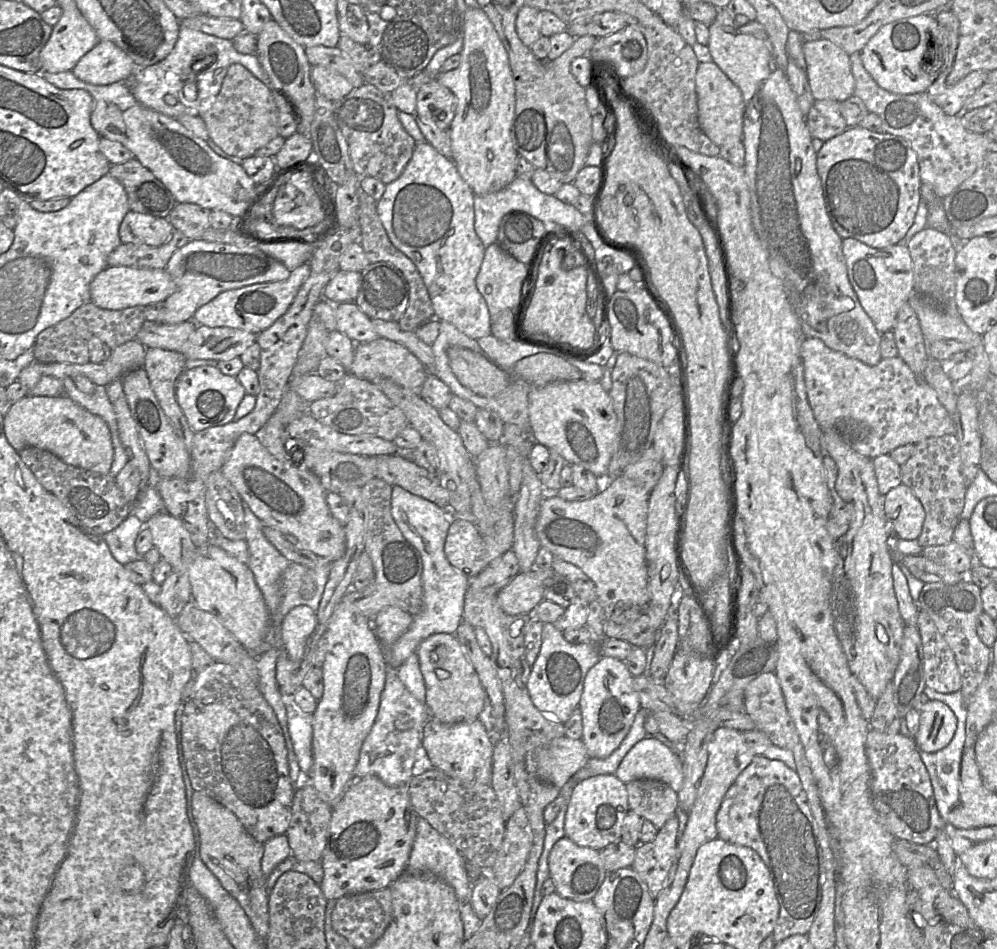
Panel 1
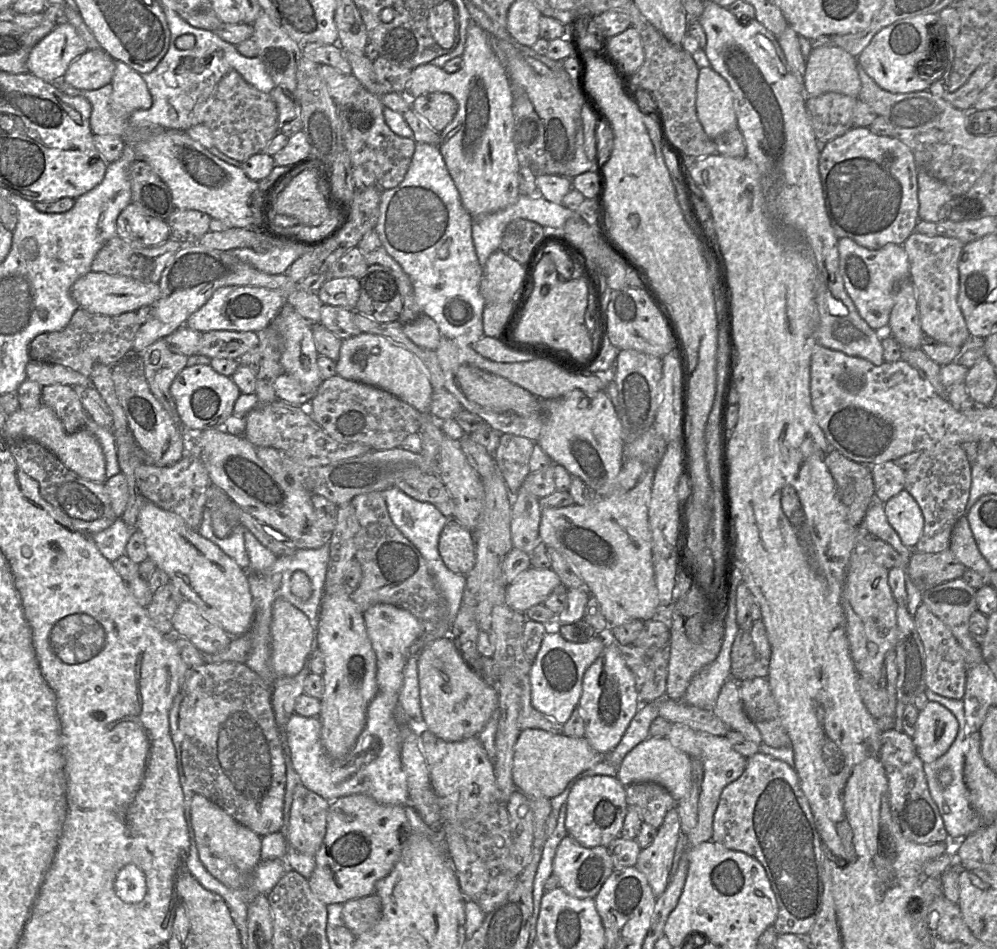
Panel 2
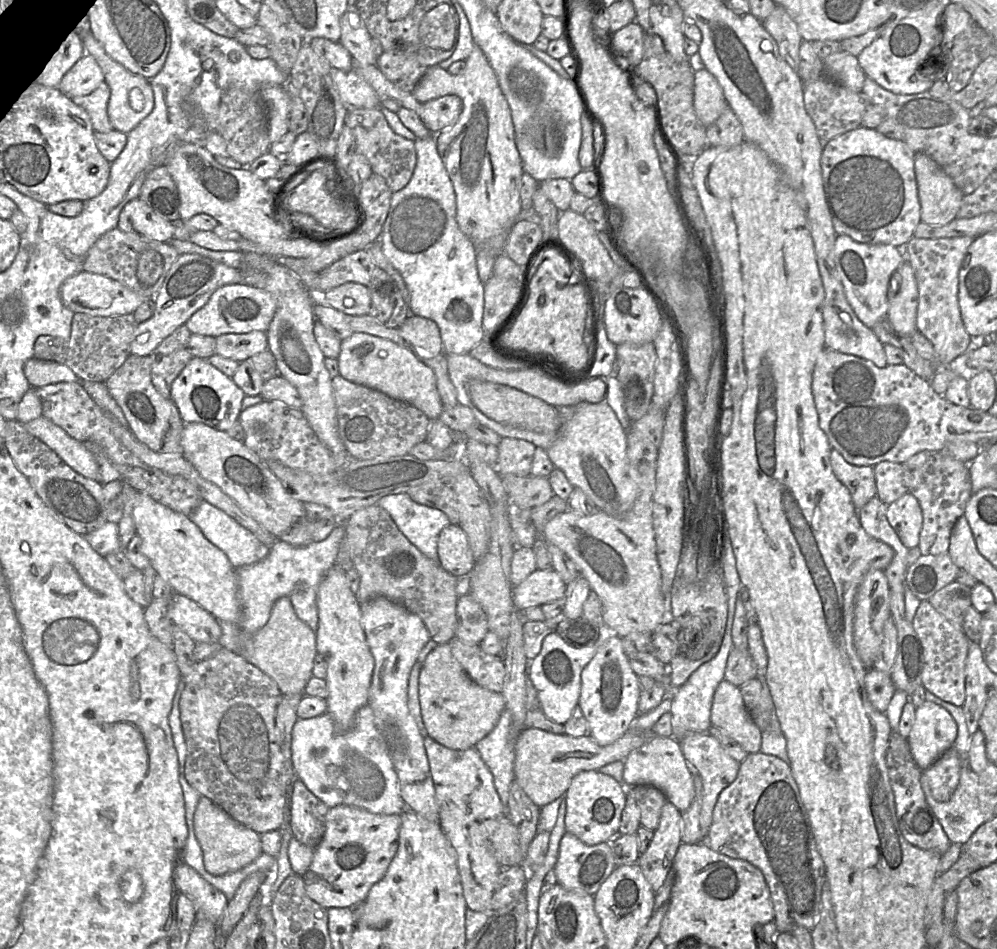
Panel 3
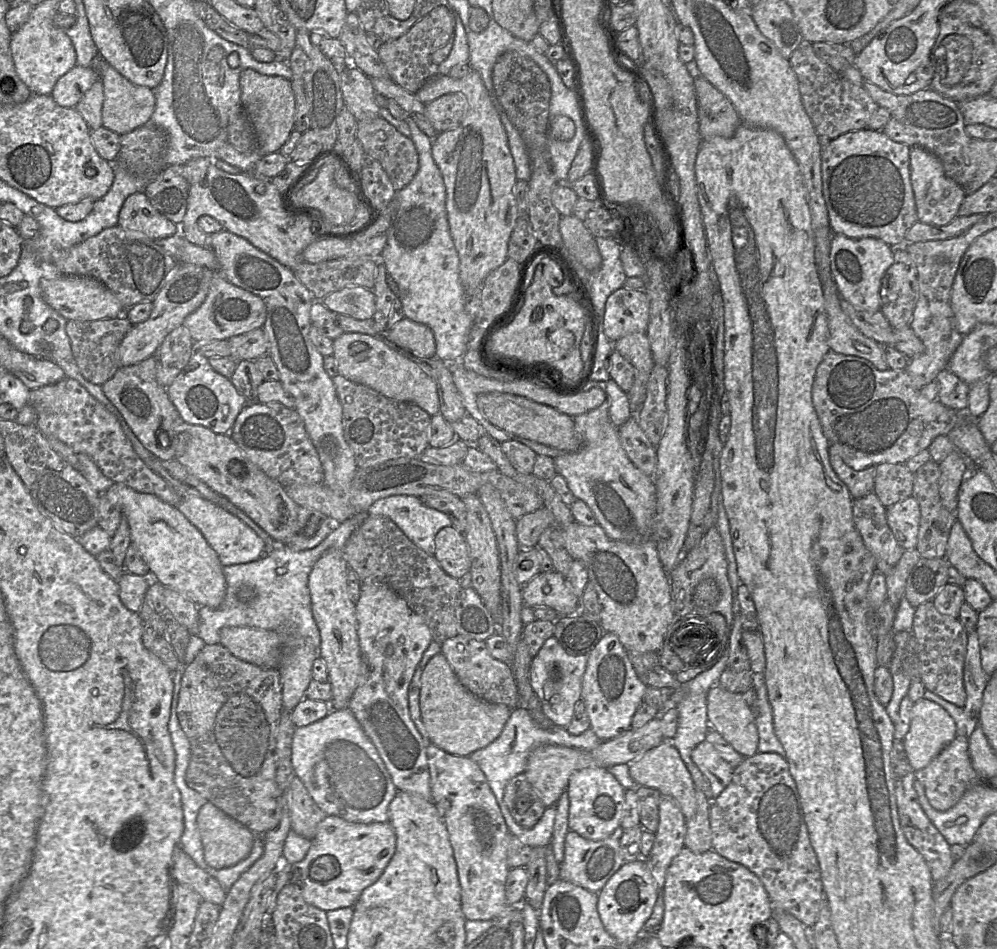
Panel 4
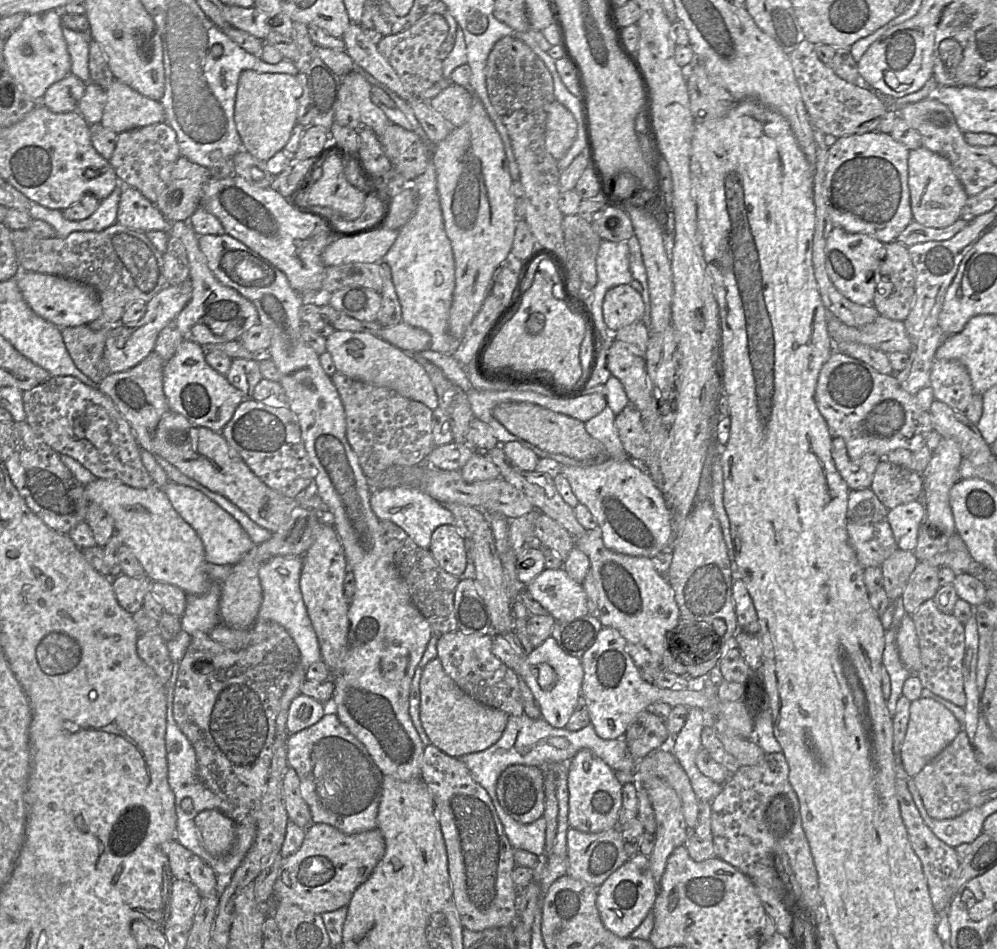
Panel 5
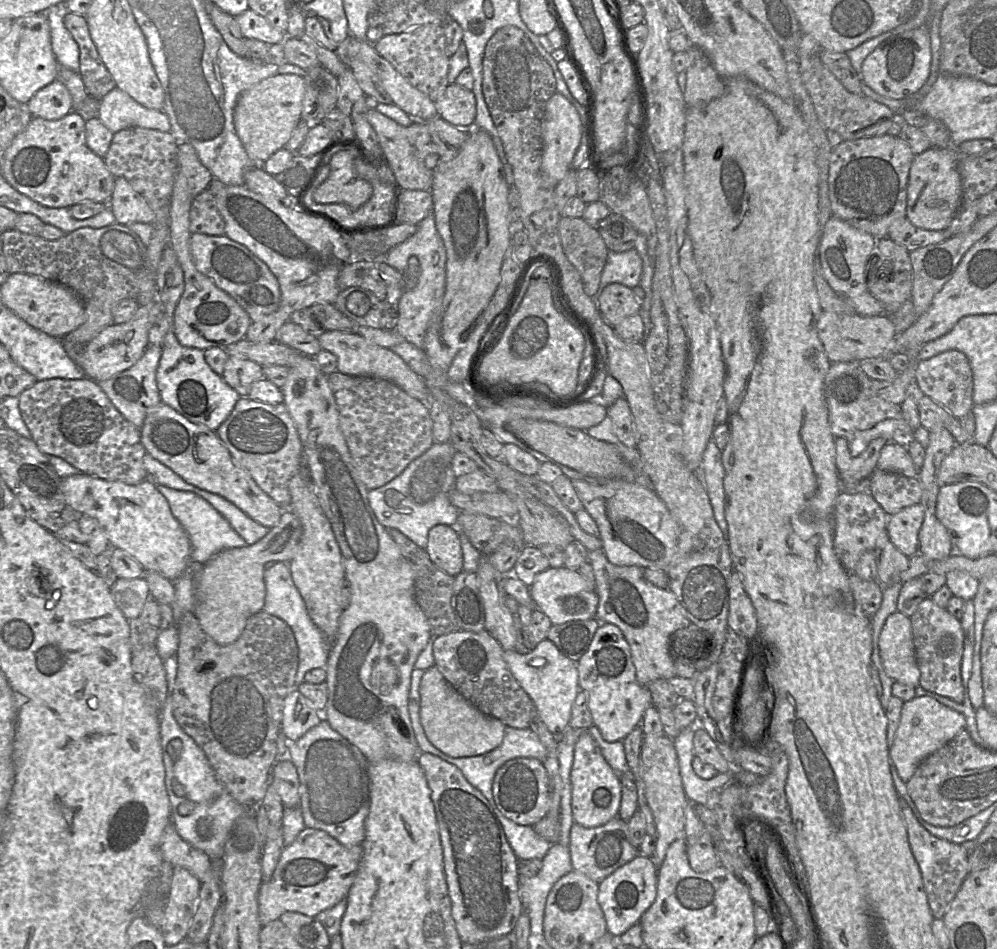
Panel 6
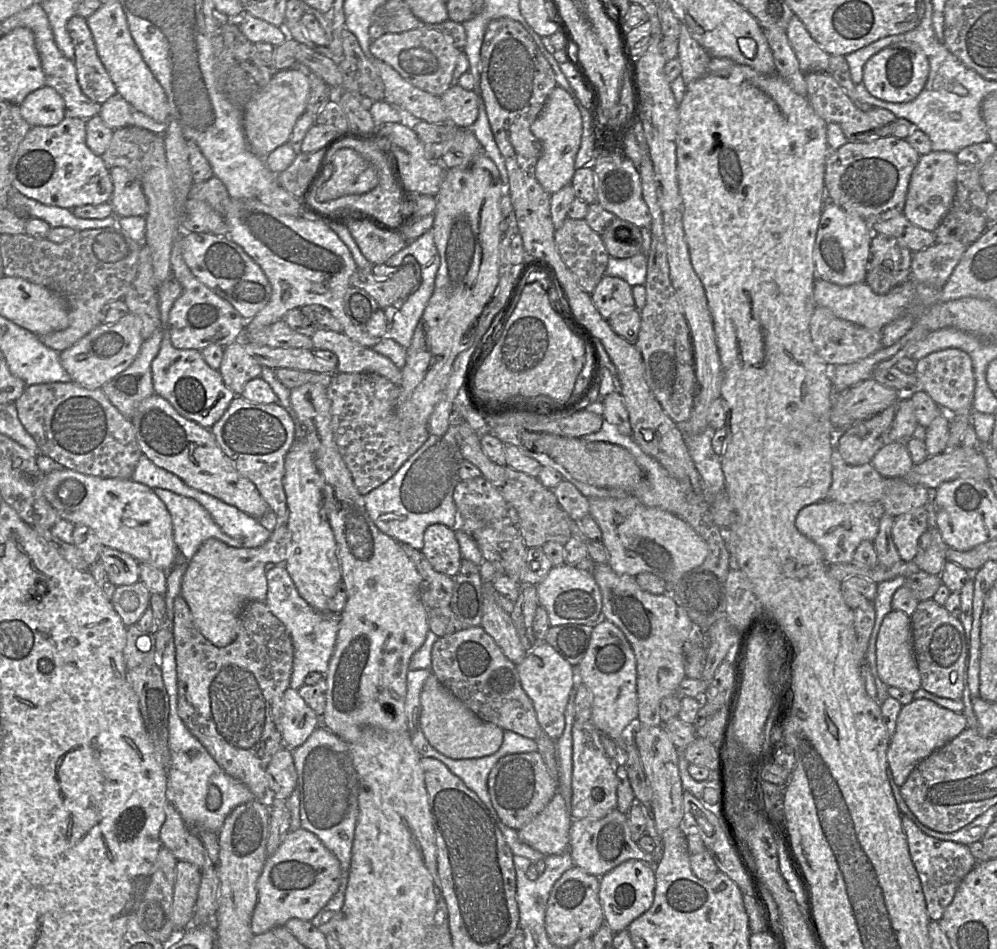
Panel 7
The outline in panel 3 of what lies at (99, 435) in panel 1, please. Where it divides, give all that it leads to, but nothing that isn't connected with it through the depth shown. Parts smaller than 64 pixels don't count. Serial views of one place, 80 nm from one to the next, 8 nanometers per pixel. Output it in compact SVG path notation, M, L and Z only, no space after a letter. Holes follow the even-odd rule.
M42 415L22 425L30 434L53 450L75 472L99 482L99 466L87 444L70 437L62 428Z

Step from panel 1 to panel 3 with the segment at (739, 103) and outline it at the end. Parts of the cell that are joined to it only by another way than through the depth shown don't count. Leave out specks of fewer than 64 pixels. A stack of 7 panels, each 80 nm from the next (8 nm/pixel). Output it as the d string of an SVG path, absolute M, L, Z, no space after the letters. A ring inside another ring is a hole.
M707 69L694 73L694 110L702 125L713 124L729 107L717 79Z

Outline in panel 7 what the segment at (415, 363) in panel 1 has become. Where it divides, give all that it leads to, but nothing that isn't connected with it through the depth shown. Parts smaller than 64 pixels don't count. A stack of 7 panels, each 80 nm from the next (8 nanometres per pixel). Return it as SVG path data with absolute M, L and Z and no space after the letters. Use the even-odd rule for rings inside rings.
M317 329L311 337L314 350L329 350L338 358L339 373L376 373L400 385L401 369L390 359L352 341L343 332Z

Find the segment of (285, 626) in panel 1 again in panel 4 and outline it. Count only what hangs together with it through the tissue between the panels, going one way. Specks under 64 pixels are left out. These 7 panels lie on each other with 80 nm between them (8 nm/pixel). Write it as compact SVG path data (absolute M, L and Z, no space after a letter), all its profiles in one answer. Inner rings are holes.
M223 627L220 630L220 644L237 658L251 664L277 669L282 684L283 710L292 711L304 698L306 689L312 680L312 666L319 651L301 637L287 637L274 630L249 627Z

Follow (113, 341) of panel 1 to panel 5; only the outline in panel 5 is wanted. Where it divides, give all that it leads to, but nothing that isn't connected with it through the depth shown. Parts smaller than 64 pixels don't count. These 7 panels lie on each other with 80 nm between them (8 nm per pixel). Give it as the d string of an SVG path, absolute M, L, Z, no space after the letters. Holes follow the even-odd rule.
M89 325L66 327L62 337L77 368L97 385L110 373L104 358L110 329L93 330Z

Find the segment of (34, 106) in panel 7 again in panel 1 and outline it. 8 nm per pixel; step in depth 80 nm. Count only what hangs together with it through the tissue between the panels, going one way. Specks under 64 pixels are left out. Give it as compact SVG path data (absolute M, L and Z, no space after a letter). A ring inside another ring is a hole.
M99 42L71 70L79 80L93 85L127 82L136 72L131 58L113 42Z

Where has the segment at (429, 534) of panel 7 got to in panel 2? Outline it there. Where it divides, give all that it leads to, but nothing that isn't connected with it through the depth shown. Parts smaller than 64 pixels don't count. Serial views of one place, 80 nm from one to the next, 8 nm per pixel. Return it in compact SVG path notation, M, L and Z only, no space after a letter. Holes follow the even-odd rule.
M450 519L440 534L439 554L450 571L467 576L476 561L474 533Z

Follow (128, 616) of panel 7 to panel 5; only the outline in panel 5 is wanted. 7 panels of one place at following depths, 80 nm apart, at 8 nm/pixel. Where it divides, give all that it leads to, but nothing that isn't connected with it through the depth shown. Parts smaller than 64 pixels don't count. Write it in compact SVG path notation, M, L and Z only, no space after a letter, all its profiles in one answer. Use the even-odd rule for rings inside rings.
M120 573L112 577L112 586L118 603L130 614L143 607L144 597L150 591L152 580L146 575L130 577Z

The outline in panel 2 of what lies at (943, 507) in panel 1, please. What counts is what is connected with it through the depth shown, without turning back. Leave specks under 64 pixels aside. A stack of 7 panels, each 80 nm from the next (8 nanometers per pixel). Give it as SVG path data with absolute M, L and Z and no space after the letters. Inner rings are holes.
M959 444L922 451L918 460L905 471L904 489L919 505L924 525L916 551L939 553L949 549L957 520L964 515L971 486L971 463Z

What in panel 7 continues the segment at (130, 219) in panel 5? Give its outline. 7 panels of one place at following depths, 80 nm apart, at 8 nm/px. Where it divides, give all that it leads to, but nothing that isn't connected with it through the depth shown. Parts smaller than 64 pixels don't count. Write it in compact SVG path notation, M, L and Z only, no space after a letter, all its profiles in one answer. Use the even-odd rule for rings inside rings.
M123 167L110 169L113 193L109 203L117 217L145 217L148 204L141 181Z

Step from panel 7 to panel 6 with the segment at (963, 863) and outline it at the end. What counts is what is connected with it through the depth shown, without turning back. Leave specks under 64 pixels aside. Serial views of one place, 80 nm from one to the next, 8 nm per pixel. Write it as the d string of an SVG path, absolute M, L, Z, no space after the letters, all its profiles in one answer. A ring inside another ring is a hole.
M899 797L899 806L907 829L909 846L921 872L930 911L934 919L941 919L968 875L968 855L960 844L930 834L918 822L908 804L901 797Z

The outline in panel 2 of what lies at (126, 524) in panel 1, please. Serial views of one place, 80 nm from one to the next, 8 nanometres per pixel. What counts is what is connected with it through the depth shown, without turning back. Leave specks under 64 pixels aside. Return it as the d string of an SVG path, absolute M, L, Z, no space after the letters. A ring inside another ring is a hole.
M117 519L112 526L92 537L101 554L113 562L126 555L126 545L135 531L129 528L122 519Z

